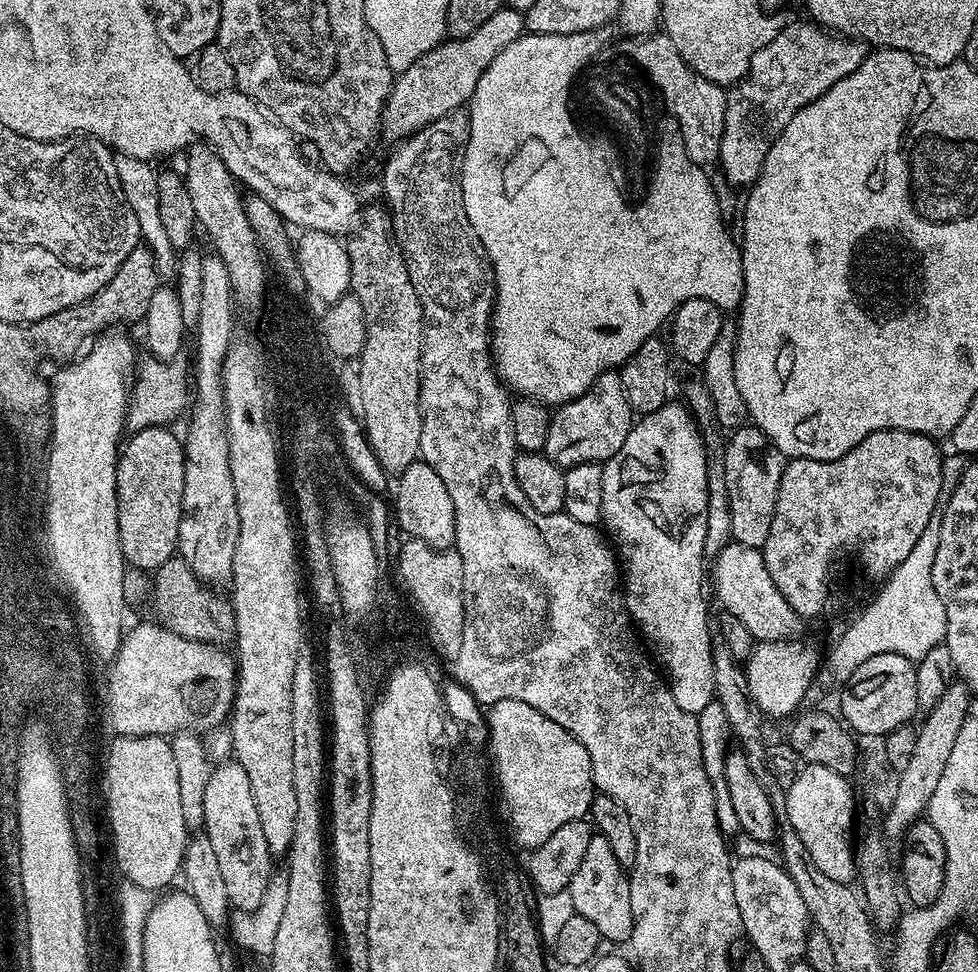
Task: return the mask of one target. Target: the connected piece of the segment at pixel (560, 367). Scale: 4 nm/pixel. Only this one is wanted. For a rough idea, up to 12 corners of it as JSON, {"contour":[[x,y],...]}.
{"contour":[[603,31],[466,105],[494,367],[549,406],[690,298],[744,297],[684,145]]}

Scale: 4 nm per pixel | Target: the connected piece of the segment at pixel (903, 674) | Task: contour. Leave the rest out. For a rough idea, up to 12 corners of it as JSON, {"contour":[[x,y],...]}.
{"contour":[[866,658],[842,685],[853,733],[883,738],[918,712],[916,666]]}

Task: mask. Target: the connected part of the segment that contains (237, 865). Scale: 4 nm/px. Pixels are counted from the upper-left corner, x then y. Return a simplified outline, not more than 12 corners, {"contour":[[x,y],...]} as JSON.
{"contour":[[235,759],[206,782],[203,831],[229,905],[253,911],[273,879],[250,778]]}

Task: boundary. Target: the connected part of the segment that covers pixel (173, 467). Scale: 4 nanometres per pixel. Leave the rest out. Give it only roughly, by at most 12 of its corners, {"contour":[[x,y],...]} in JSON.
{"contour":[[171,427],[127,437],[116,461],[129,565],[177,555],[184,446]]}

